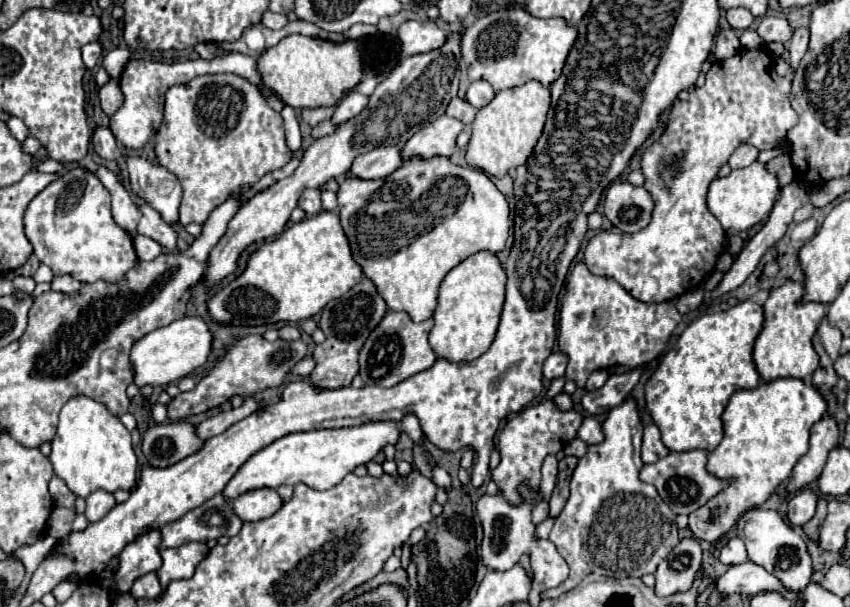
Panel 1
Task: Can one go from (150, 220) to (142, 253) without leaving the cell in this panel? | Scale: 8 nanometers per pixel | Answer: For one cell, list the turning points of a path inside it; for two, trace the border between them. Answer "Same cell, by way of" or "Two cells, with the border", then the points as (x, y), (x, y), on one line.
Two cells, with the border (138, 234), (144, 235), (145, 237), (149, 237), (149, 239), (153, 239), (153, 241), (158, 241), (164, 247), (165, 251)

